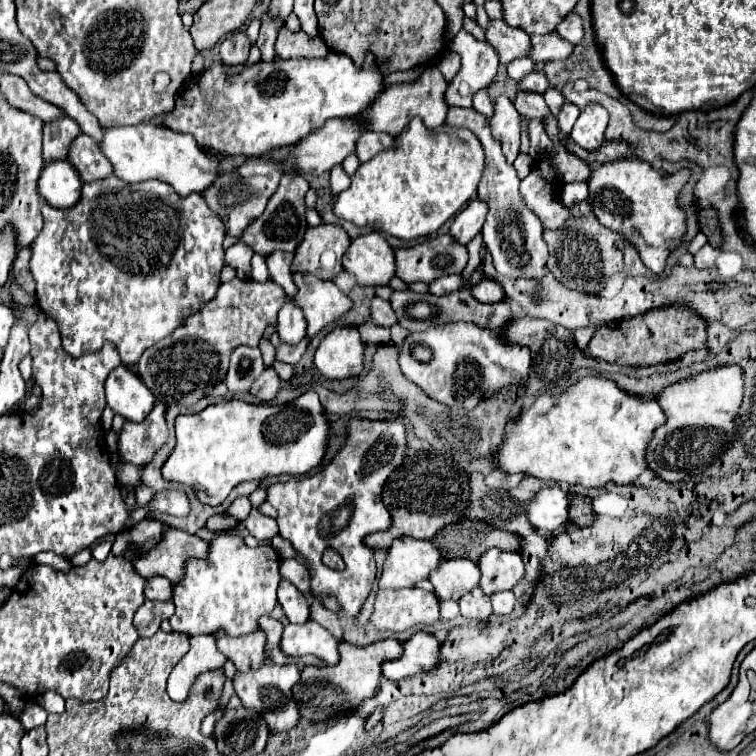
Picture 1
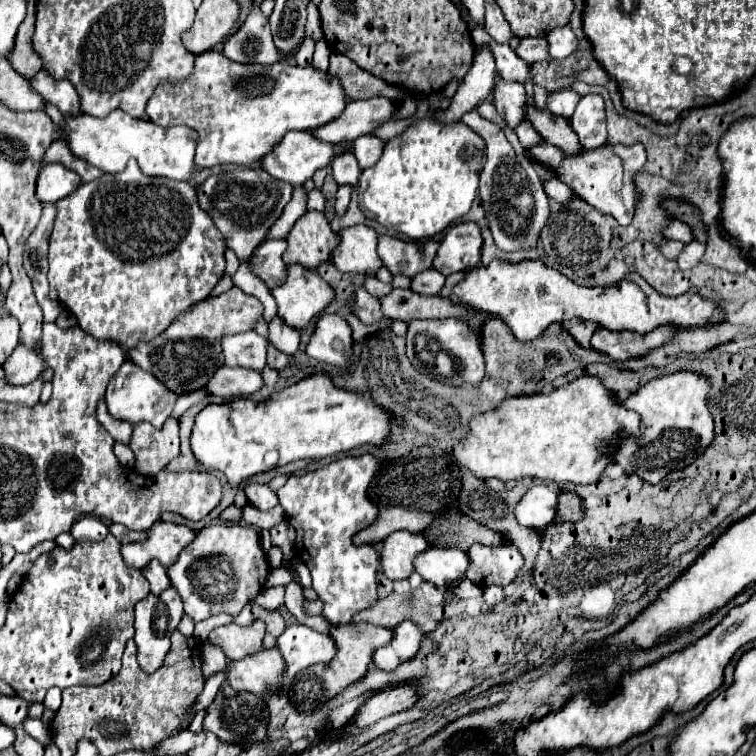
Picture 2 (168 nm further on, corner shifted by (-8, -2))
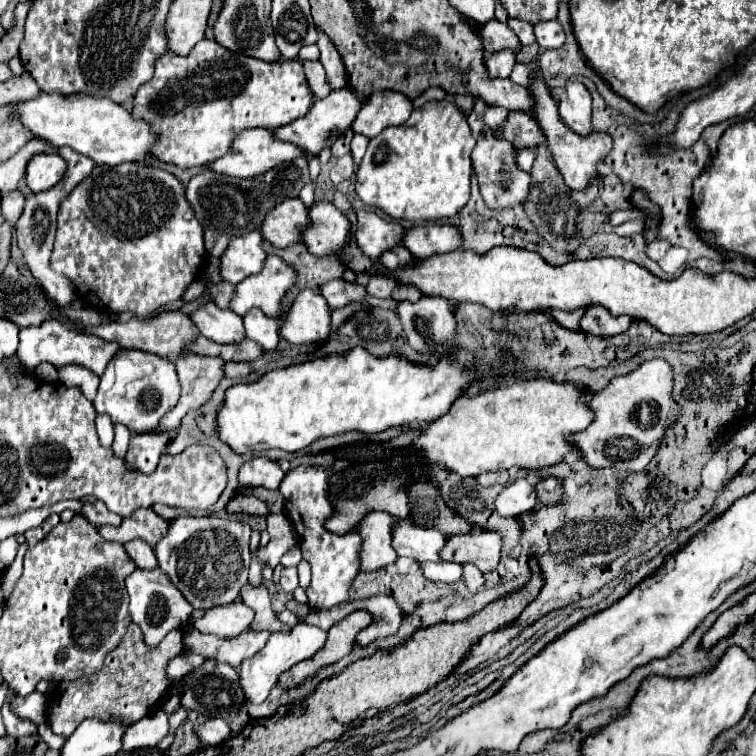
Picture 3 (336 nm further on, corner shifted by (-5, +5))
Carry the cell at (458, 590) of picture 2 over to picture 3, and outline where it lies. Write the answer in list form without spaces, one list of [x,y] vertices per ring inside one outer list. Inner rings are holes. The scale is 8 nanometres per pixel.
[[[438,561],[438,563],[424,563],[422,565],[422,573],[428,581],[444,581],[444,583],[454,583],[462,579],[462,567],[456,563],[446,563],[446,561]]]

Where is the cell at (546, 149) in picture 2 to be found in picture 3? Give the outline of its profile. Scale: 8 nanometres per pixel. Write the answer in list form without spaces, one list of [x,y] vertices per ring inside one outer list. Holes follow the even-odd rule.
[[[510,111],[504,125],[500,125],[494,135],[498,135],[498,139],[510,139],[510,143],[514,143],[516,147],[528,149],[546,143],[538,123],[526,111]]]

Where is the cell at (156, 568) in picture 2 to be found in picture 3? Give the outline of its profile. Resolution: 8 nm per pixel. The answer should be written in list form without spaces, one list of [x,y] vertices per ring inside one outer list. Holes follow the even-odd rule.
[[[132,539],[130,543],[124,545],[124,551],[130,555],[130,559],[142,567],[142,569],[154,569],[156,567],[156,555],[148,543],[142,539]]]

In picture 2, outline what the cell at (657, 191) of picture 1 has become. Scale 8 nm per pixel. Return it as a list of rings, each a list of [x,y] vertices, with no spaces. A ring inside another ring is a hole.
[[[607,144],[597,150],[585,150],[581,156],[567,156],[563,164],[557,168],[557,176],[595,210],[599,210],[601,214],[609,214],[621,226],[627,226],[633,220],[635,206],[639,202],[635,178],[643,170],[645,162],[647,162],[647,156],[641,144],[635,144],[631,148]]]

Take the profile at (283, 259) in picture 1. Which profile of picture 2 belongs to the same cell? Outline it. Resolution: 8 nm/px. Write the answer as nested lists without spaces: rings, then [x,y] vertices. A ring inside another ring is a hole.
[[[267,240],[255,250],[253,270],[257,276],[265,280],[269,288],[281,286],[281,282],[285,282],[285,270],[287,270],[287,264],[283,262],[285,246],[287,246],[285,240]]]

